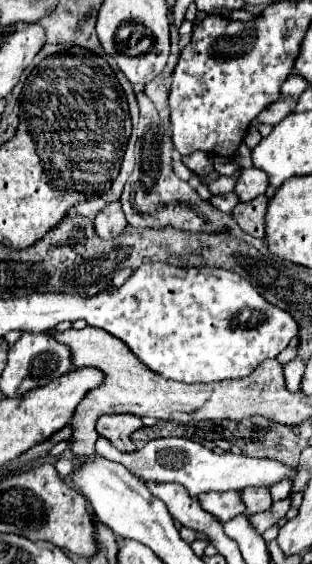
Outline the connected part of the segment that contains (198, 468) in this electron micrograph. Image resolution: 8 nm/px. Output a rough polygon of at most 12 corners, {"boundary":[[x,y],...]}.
{"boundary":[[154,438],[100,456],[134,476],[210,490],[270,488],[296,468],[270,458],[214,452],[190,438]]}

